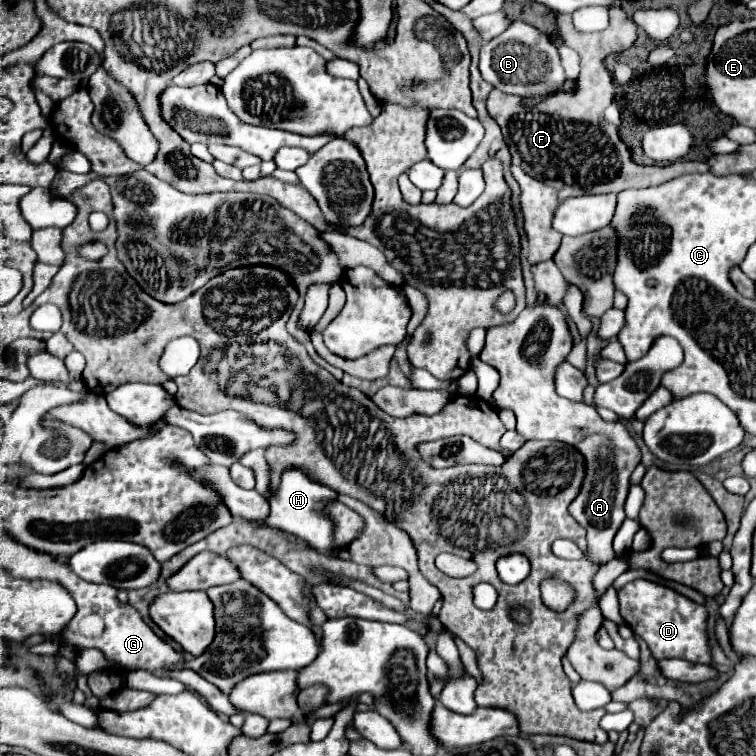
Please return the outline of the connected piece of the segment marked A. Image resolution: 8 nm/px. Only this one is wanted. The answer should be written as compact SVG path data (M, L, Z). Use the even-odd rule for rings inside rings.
M532 306L520 312L512 324L491 327L486 333L486 344L480 352L480 360L494 366L500 372L500 386L494 392L498 408L508 408L516 414L518 432L526 440L556 440L576 448L586 460L586 476L580 494L570 504L570 514L588 530L588 556L594 562L606 564L616 554L612 550L612 538L624 522L624 502L628 496L628 480L634 468L640 464L640 448L628 434L622 422L606 422L588 404L568 402L556 394L554 374L572 350L572 336L562 312L552 306ZM542 322L542 338L532 338ZM528 342L536 342L542 350L526 354Z

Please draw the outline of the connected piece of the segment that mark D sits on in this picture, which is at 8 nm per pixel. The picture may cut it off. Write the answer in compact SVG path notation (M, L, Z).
M648 580L630 582L620 590L618 600L626 624L648 644L655 659L684 658L698 664L712 664L712 646L706 628L708 610L704 606Z

